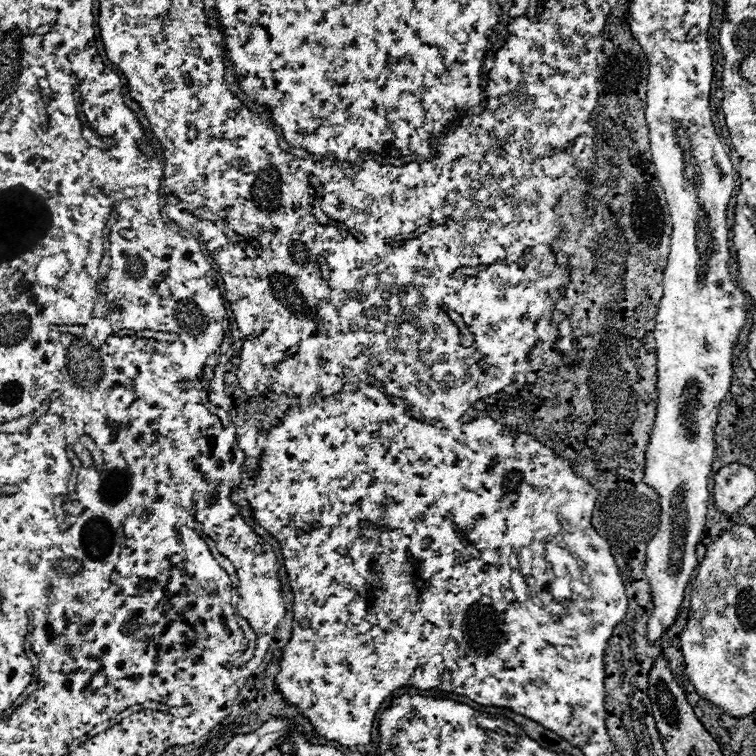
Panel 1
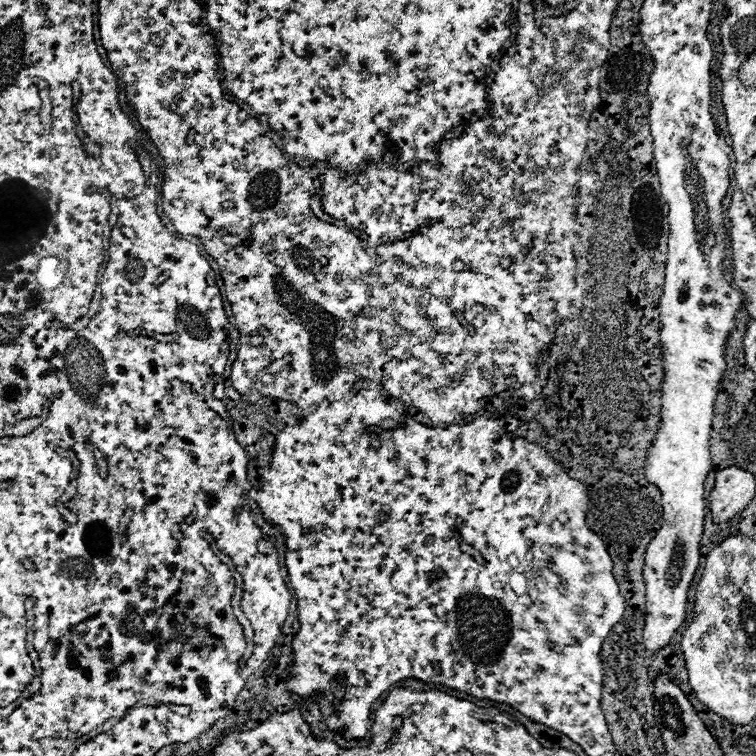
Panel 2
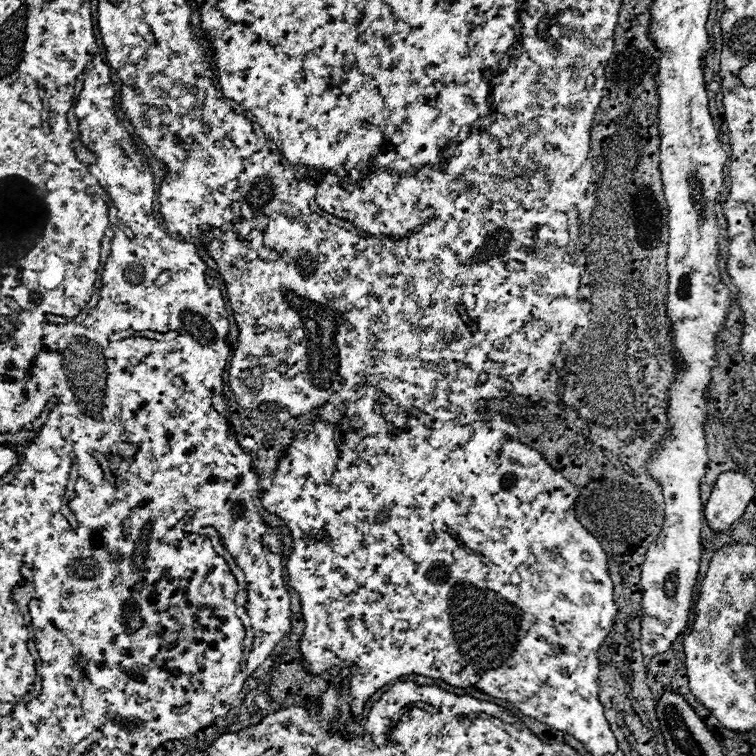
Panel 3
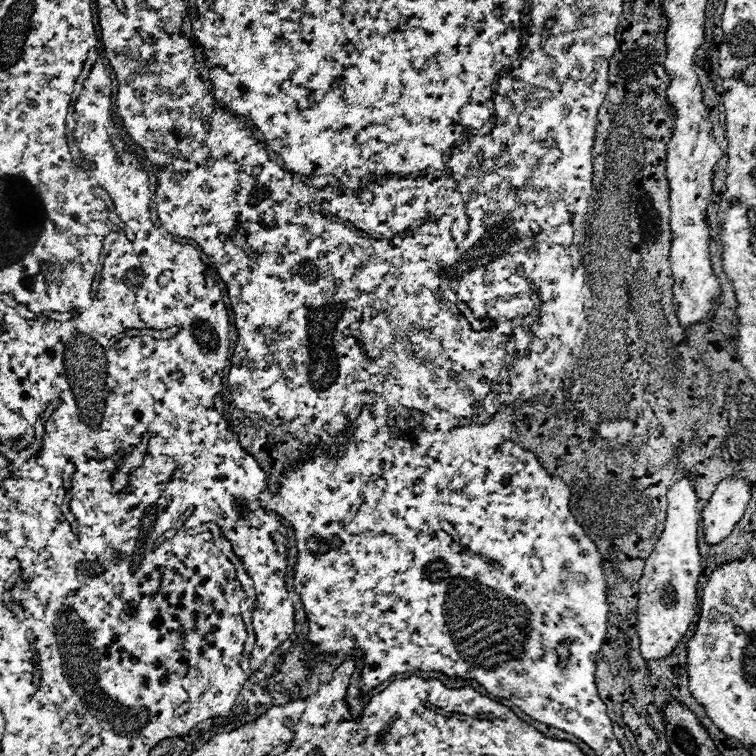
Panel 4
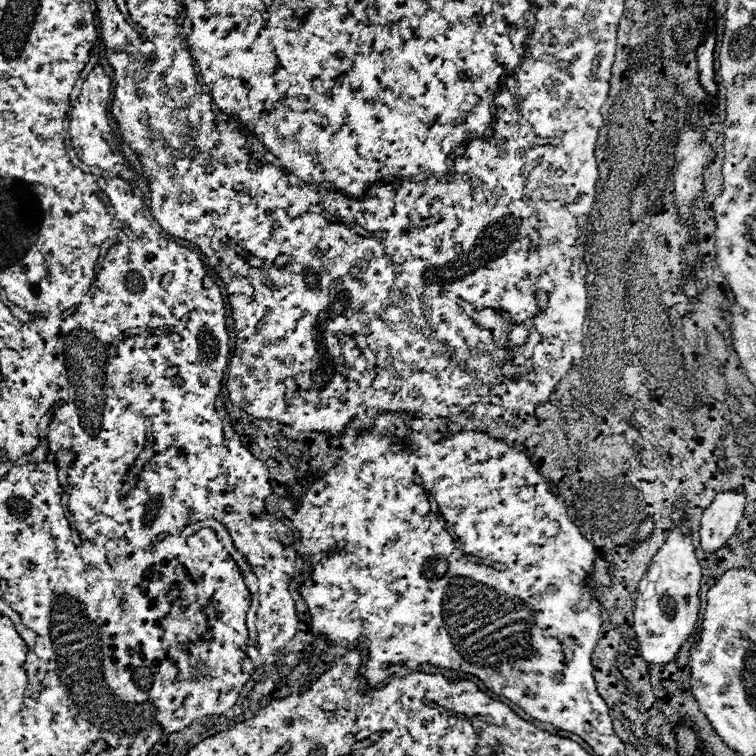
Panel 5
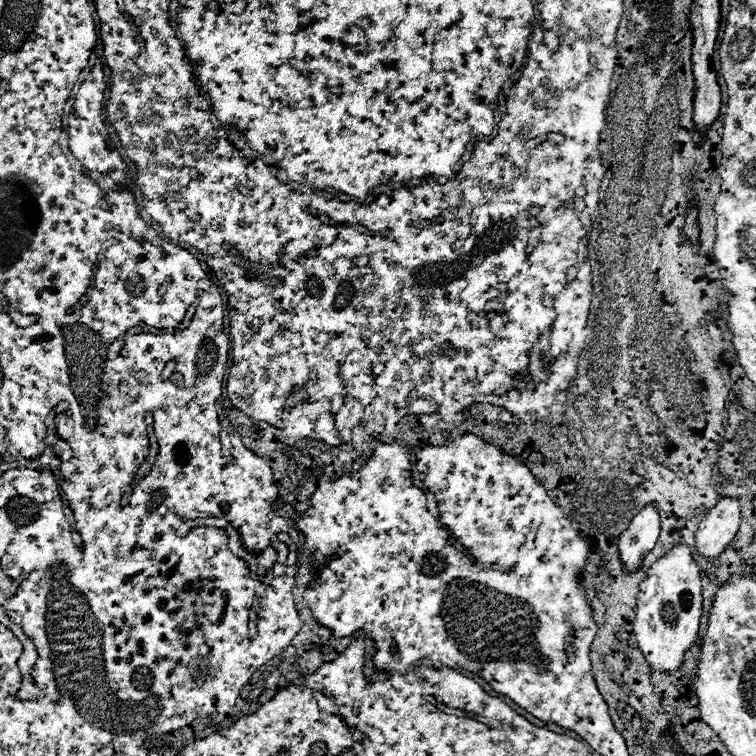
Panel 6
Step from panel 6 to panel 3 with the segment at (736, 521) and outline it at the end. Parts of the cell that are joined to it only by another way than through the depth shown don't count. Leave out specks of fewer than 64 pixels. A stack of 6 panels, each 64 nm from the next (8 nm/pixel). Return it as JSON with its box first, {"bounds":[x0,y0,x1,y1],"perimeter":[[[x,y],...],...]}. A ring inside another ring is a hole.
{"bounds":[704,472,754,532],"perimeter":[[[722,472],[712,488],[704,508],[706,522],[712,530],[722,532],[740,518],[754,498],[754,482],[742,472]]]}

